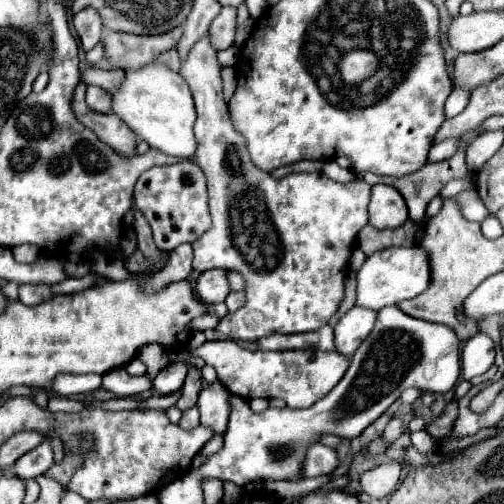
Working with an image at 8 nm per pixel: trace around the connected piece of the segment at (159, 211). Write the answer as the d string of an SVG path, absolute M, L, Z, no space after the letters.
M175 162L169 166L155 166L143 172L135 184L135 204L149 220L153 242L159 250L171 252L183 242L195 242L209 228L209 204L205 174L195 162Z

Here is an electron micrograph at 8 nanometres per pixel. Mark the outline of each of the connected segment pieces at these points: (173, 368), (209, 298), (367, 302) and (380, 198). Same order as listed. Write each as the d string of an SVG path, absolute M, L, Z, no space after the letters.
M185 362L169 364L167 368L163 368L157 374L157 378L153 380L153 388L159 394L173 394L173 392L181 390L181 386L185 382L185 376L187 376L187 364Z
M223 268L205 270L197 278L195 292L207 304L223 302L227 298L227 294L231 292L231 286L229 286L229 280L227 280L227 270L223 270Z
M391 246L371 254L357 274L357 306L381 310L423 294L431 284L429 256L423 246Z
M377 184L371 188L371 202L369 202L369 224L383 230L383 228L399 228L409 218L407 204L403 196L385 184Z

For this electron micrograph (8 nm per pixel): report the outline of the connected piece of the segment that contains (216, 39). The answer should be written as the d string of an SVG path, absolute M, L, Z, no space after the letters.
M225 6L219 12L219 16L211 22L209 36L217 50L225 50L225 48L233 46L235 24L237 24L237 8L233 8L233 6Z

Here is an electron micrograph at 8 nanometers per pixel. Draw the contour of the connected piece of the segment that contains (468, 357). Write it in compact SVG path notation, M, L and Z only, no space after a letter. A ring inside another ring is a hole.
M477 332L469 342L463 346L461 354L461 378L471 380L473 376L485 374L495 362L495 344L485 334Z

